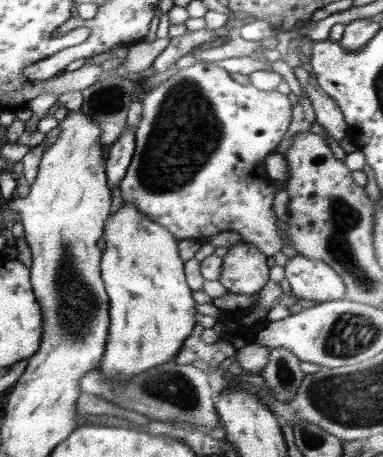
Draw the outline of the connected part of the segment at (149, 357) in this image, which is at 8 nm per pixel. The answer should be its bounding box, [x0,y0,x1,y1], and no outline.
[99,203,197,383]

